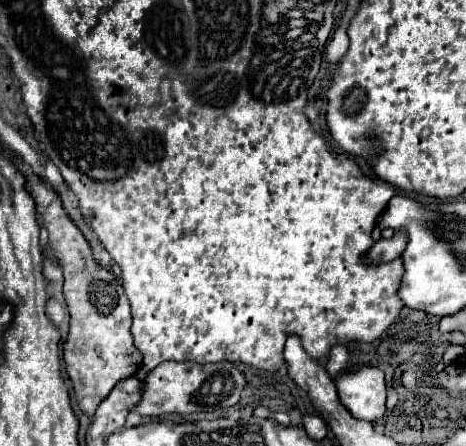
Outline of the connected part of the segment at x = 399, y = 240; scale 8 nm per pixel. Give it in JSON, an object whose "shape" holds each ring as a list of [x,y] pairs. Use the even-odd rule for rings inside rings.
{"shape":[[[396,232],[390,240],[378,240],[366,254],[364,254],[364,262],[366,264],[384,264],[384,262],[392,262],[396,258],[400,258],[402,250],[406,246],[406,234],[400,236],[400,232]]]}

